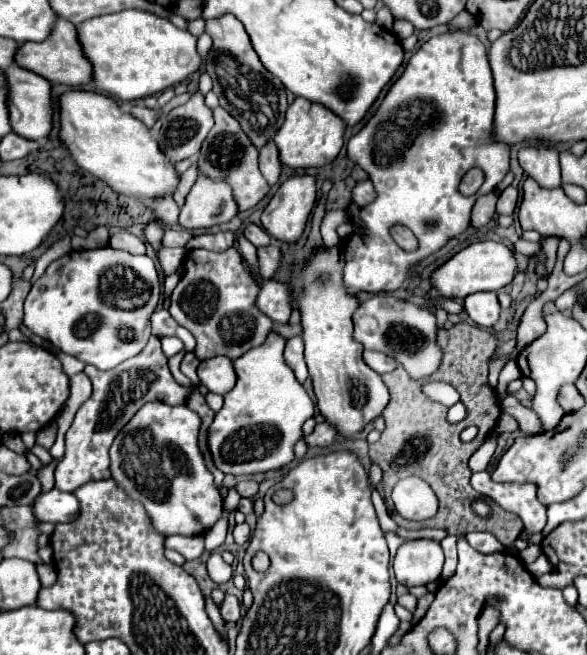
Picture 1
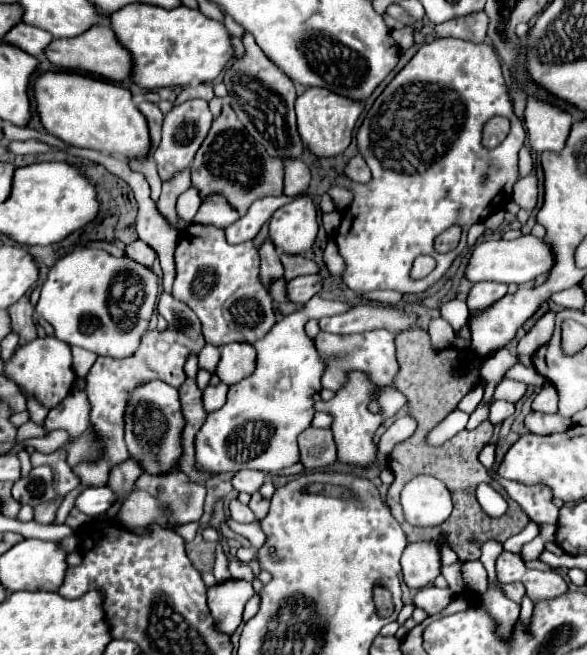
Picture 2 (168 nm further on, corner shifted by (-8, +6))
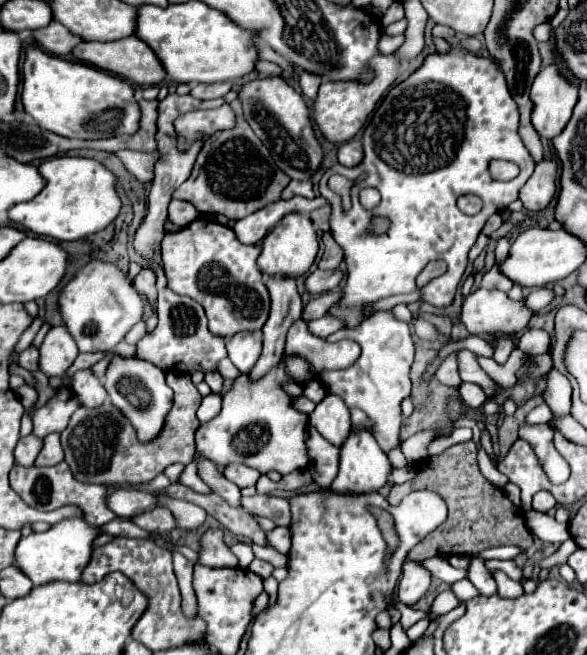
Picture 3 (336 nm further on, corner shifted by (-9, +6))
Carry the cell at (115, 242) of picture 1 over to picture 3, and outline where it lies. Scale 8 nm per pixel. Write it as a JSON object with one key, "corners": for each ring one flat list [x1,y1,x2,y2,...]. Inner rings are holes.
{"corners":[[144,268,136,280,134,280,136,290,148,298,148,302,152,304,152,310,156,310,156,276,152,274,150,268]]}

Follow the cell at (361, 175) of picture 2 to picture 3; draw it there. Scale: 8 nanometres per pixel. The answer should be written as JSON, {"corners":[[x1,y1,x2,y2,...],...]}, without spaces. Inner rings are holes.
{"corners":[[348,140,338,148,338,162,344,166,358,166,362,156,364,152,360,140]]}

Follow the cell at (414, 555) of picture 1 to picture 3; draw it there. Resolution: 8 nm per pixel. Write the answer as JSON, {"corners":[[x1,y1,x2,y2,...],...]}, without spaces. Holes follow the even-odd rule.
{"corners":[[406,560,402,568,402,580,398,584,398,600,406,606,414,606,430,586,430,572,422,566]]}

